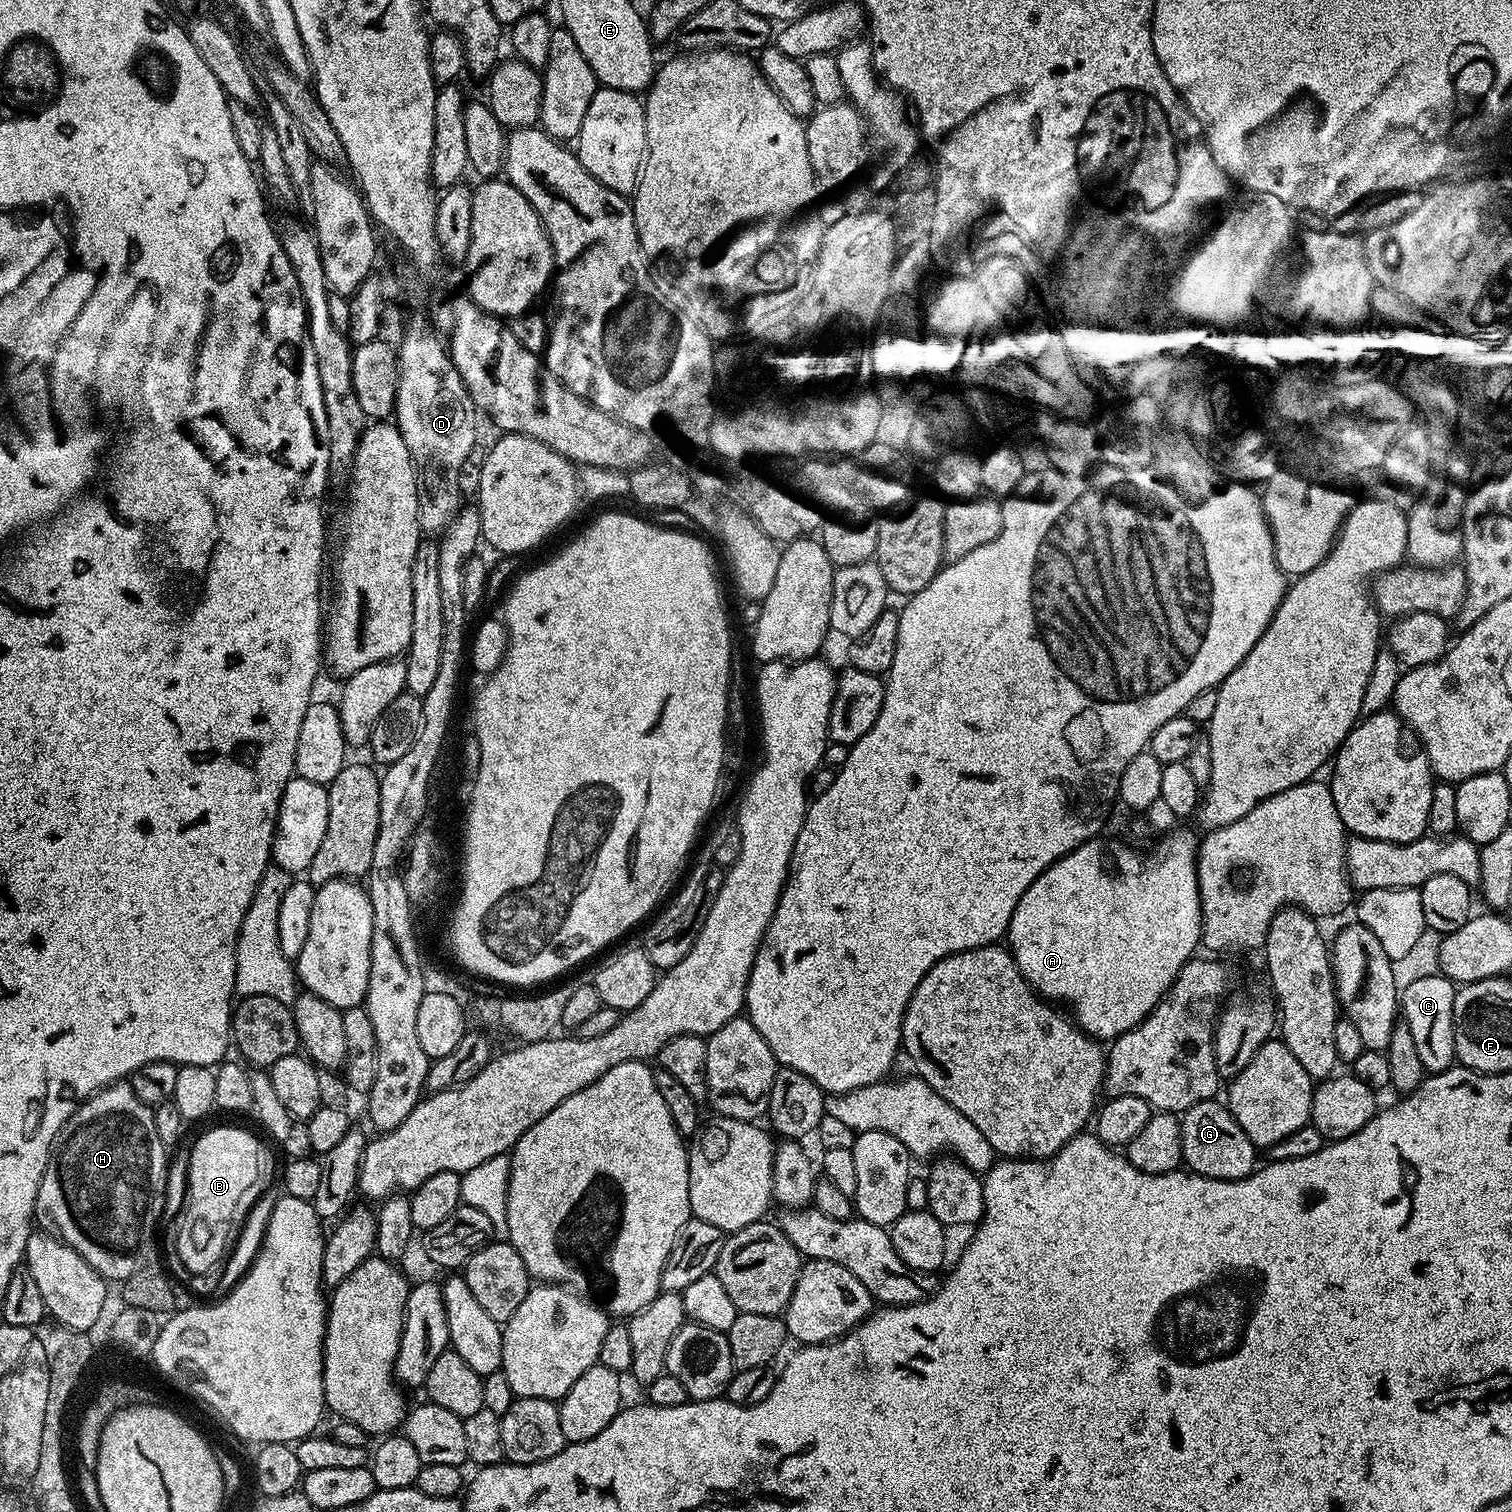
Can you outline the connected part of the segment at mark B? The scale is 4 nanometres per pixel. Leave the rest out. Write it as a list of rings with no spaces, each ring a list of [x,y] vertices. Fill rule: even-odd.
[[[212,1128],[193,1142],[188,1156],[188,1197],[176,1224],[177,1252],[193,1277],[211,1273],[213,1266],[225,1259],[230,1248],[228,1235],[234,1232],[231,1219],[241,1193],[257,1177],[257,1153],[261,1145],[255,1134],[244,1128]]]

